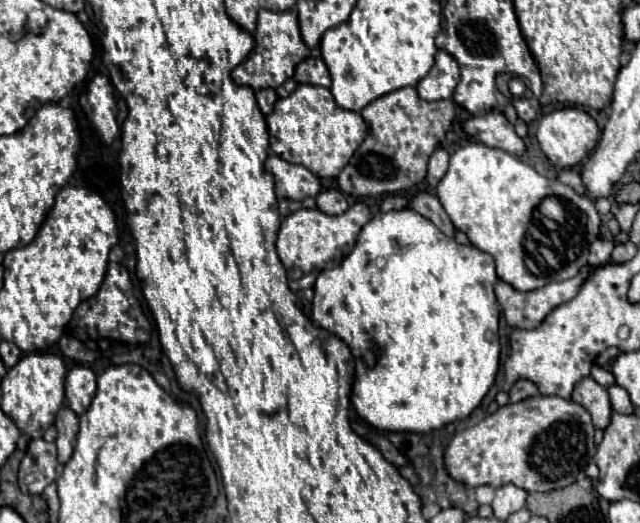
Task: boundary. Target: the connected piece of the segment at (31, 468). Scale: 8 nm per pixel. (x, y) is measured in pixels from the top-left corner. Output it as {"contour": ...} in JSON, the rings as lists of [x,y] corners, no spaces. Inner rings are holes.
{"contour":[[[43,438],[31,440],[27,454],[19,466],[19,486],[29,494],[41,494],[47,484],[51,484],[57,476],[57,448],[55,444],[45,442]],[[35,474],[37,480],[27,484],[25,478]]]}

